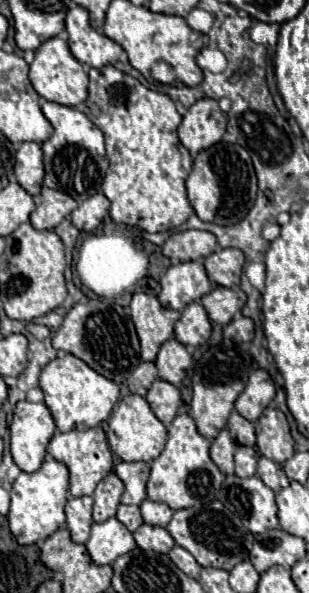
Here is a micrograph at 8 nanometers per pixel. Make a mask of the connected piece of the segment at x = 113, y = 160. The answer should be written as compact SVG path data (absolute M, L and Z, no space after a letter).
M106 65L102 69L90 69L88 99L78 109L82 109L88 115L88 119L104 133L106 139L106 157L110 161L110 167L102 181L102 193L112 203L110 205L112 221L132 225L148 233L170 231L180 227L192 213L184 187L184 181L192 169L192 157L176 137L176 129L182 117L176 111L174 101L164 93L146 89L138 79L118 71L116 67Z

